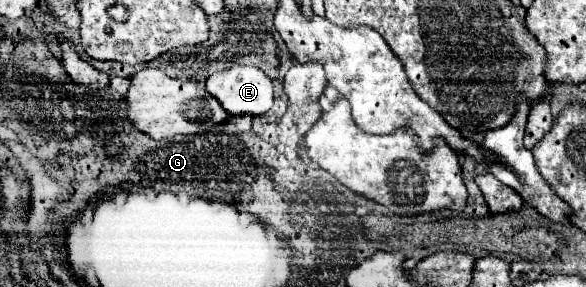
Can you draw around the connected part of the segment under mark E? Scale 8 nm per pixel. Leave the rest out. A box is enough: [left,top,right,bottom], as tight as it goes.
[207,64,273,116]

